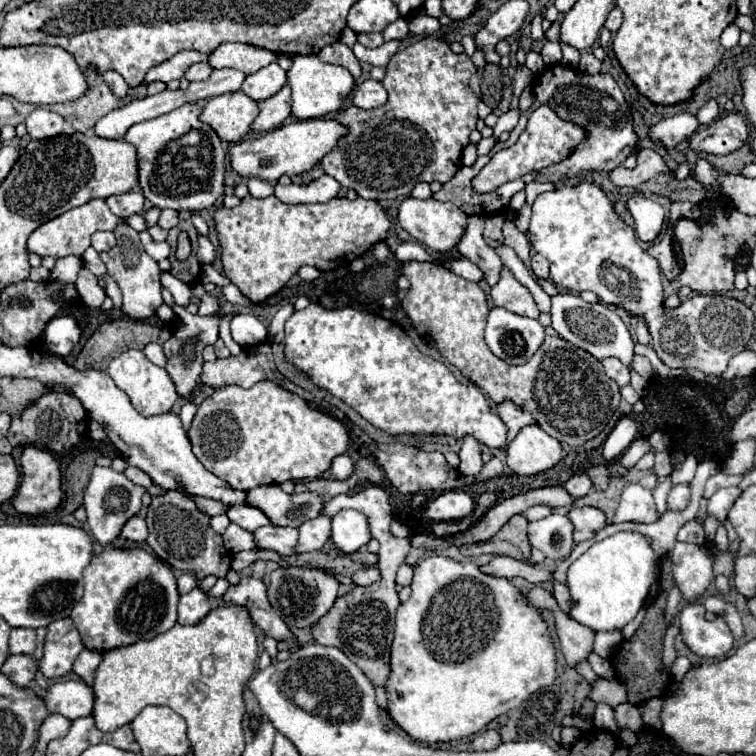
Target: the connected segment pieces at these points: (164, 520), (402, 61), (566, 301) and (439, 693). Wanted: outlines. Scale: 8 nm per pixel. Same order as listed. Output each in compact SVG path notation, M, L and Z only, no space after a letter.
M166 491L162 495L154 495L148 507L146 523L148 523L148 533L150 533L146 543L172 569L192 571L198 579L204 579L208 575L226 577L232 557L224 547L222 535L218 535L210 527L210 515L202 513L196 507L194 499L190 499L188 495L180 491Z
M436 37L416 39L406 49L398 51L386 65L386 77L382 81L388 91L388 101L378 109L356 109L346 107L336 113L336 121L348 129L344 137L338 139L338 145L322 157L324 171L334 177L342 187L354 189L362 199L396 199L408 197L416 183L440 181L446 183L462 167L460 153L468 145L470 133L476 129L476 105L478 97L468 87L470 77L476 73L472 59L462 53L456 55L450 45Z
M560 293L556 297L552 297L552 327L554 331L574 343L576 347L592 353L596 359L606 359L606 357L616 357L620 359L628 369L630 369L630 375L632 375L632 387L634 391L644 399L648 397L648 389L646 389L646 379L640 377L634 369L632 369L632 357L634 357L634 341L632 341L632 335L626 327L626 323L604 303L586 303L580 295L574 295L574 293Z
M428 557L424 561L420 561L414 567L414 579L412 579L412 595L406 603L400 603L396 609L396 635L392 641L392 651L390 651L390 679L386 685L386 693L388 693L388 715L392 717L394 723L398 723L410 737L414 737L420 743L442 743L442 741L452 741L452 739L462 739L468 737L472 733L478 733L480 729L484 729L492 719L520 707L524 703L524 695L526 699L540 691L542 687L548 687L556 681L556 649L550 637L550 629L546 619L538 613L538 609L524 597L524 593L510 581L504 577L494 577L488 575L484 571L480 571L480 567L476 563L462 563L450 557Z

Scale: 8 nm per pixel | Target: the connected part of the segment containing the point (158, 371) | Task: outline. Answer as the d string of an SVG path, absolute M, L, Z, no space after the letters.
M128 349L124 351L122 355L114 357L108 365L108 375L114 379L114 383L124 391L128 393L132 405L144 413L144 415L156 415L156 413L168 413L172 409L172 405L176 403L178 399L178 393L176 393L176 385L174 381L170 379L168 371L158 367L158 365L152 365L142 351L138 349Z

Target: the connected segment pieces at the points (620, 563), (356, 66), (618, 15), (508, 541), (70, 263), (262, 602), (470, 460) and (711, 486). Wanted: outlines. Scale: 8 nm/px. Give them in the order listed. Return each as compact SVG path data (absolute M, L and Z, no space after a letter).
M618 531L600 543L594 543L568 569L568 587L572 595L572 619L594 629L622 629L644 605L650 587L660 577L660 557L644 535L636 531Z
M340 41L326 45L326 47L318 53L318 57L320 57L324 63L345 64L345 67L352 73L354 78L360 77L362 73L360 62L356 59L352 49Z
M614 7L614 9L610 11L610 15L608 15L608 19L606 19L604 27L606 27L606 29L610 29L612 33L616 33L616 31L620 29L620 25L622 25L622 11L620 11L618 7Z
M522 515L512 517L496 537L484 543L474 543L474 545L464 545L462 553L464 555L482 555L482 553L494 553L494 555L508 555L518 561L526 561L530 557L530 543L528 543L528 521Z
M68 255L68 257L60 257L56 259L56 267L50 271L50 281L66 287L66 285L74 285L76 277L82 269L82 259Z
M242 577L238 585L230 585L226 595L222 597L226 603L234 605L244 605L250 611L252 621L272 639L276 641L286 641L290 643L290 651L298 649L298 643L294 635L288 631L284 621L274 613L274 609L268 603L266 597L266 585L262 579L256 577Z
M464 437L462 441L462 449L460 449L460 465L458 471L462 475L478 475L482 471L482 451L480 451L480 443L474 437Z
M718 473L714 477L708 479L706 483L706 499L710 499L710 495L722 487L732 487L732 485L738 485L742 481L742 475L724 475L724 473Z

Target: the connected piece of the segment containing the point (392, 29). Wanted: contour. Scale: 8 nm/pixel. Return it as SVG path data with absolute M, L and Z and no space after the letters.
M398 17L392 25L388 25L384 31L382 31L384 39L386 41L392 41L392 39L404 39L408 35L408 21L404 17Z

